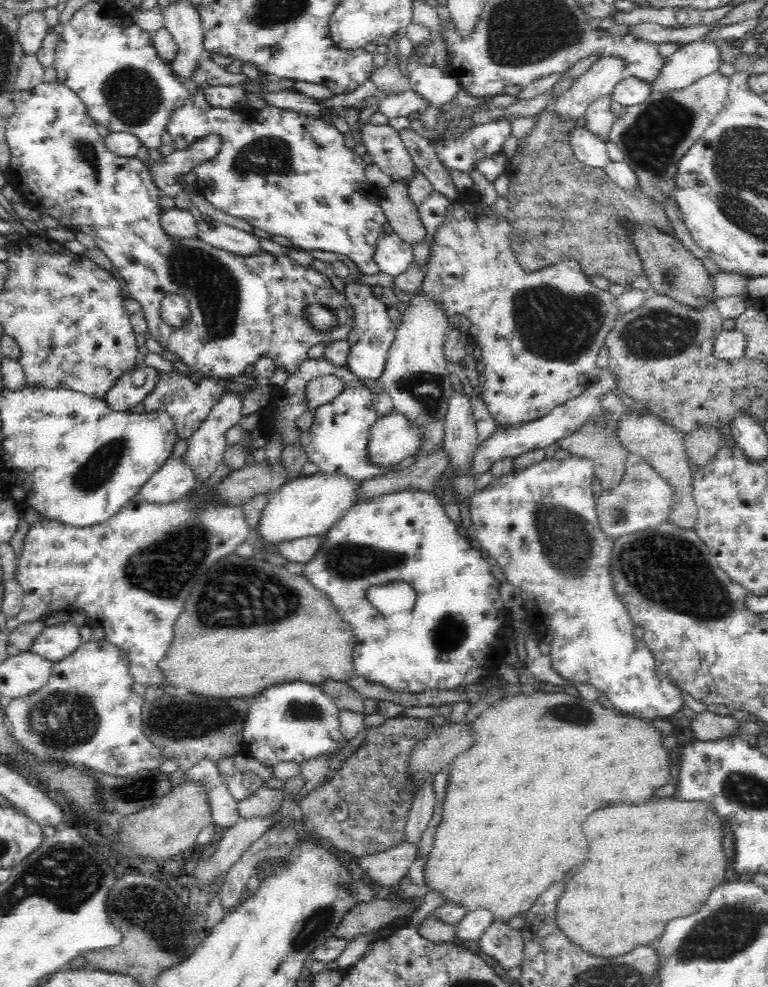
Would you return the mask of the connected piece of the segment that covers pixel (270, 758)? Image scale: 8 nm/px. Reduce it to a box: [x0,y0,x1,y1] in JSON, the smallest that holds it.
[243,682,343,766]

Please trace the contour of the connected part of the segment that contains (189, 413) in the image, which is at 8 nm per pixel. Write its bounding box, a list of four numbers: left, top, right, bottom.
[143,372,228,440]

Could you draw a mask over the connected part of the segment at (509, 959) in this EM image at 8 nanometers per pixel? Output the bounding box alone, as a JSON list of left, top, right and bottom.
[475,919,526,969]

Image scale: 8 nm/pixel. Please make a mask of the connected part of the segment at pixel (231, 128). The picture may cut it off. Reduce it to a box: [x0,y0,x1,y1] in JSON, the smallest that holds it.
[166,87,387,274]

